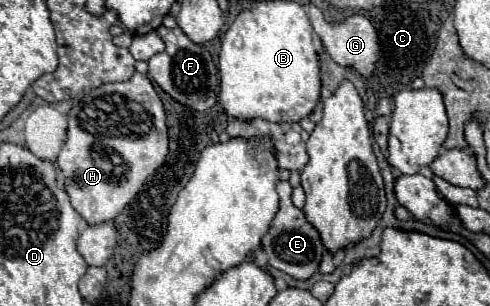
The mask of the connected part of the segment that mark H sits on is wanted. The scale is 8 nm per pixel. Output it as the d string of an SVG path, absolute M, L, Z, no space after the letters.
M135 73L125 83L109 83L85 93L69 111L69 129L67 141L55 161L59 171L63 173L63 189L67 191L73 209L89 223L99 225L113 221L125 205L139 193L139 175L143 181L151 177L167 157L169 139L167 139L167 123L163 103L151 85L147 75Z

